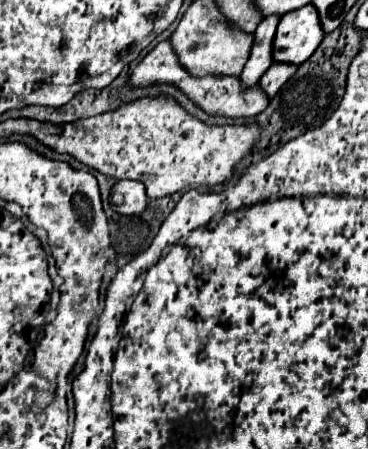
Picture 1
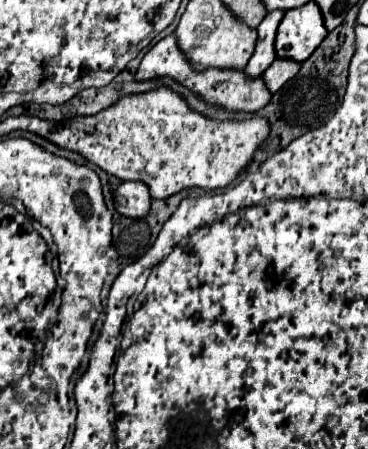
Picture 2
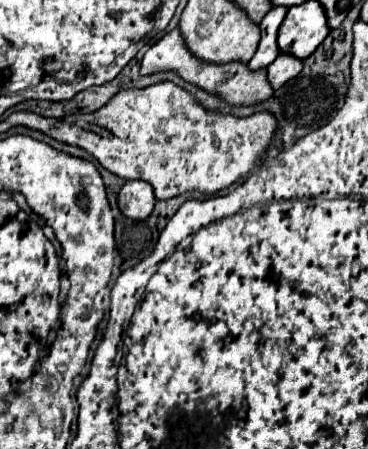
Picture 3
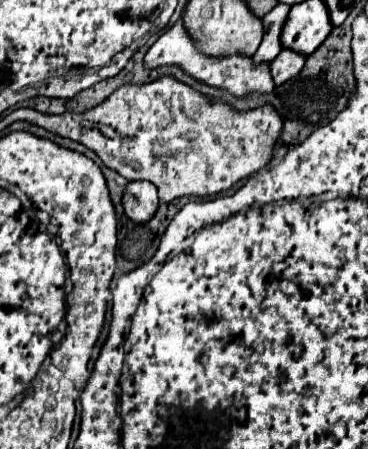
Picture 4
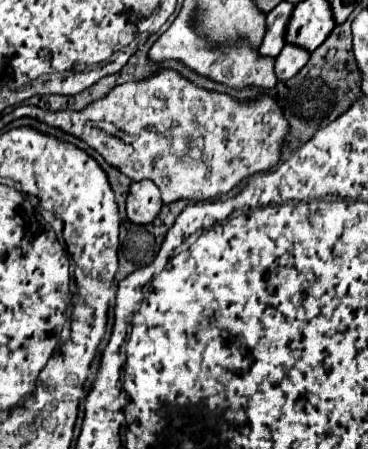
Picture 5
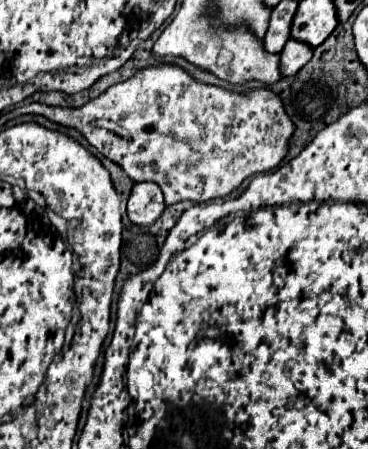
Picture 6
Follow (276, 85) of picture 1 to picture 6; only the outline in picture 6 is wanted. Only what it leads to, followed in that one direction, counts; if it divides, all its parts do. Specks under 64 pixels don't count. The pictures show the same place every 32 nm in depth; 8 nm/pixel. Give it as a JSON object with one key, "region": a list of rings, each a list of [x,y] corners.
{"region":[[[288,40],[284,50],[282,50],[282,76],[292,76],[296,74],[306,62],[310,62],[314,54],[314,48],[310,44],[304,44],[300,40]]]}

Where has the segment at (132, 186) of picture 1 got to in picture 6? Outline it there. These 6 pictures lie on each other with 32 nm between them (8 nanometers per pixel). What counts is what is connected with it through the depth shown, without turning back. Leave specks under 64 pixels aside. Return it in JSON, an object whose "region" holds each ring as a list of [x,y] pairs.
{"region":[[[138,182],[128,198],[128,218],[138,226],[152,226],[164,214],[166,202],[158,184]]]}

